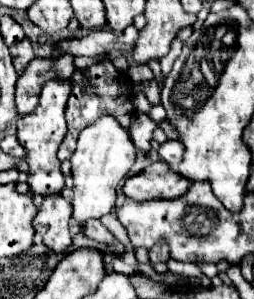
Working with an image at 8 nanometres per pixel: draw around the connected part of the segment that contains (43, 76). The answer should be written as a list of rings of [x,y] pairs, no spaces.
[[[60,55],[58,59],[34,57],[28,69],[18,75],[16,83],[16,109],[20,115],[28,115],[38,105],[40,89],[50,79],[68,79],[76,71],[72,55]]]

